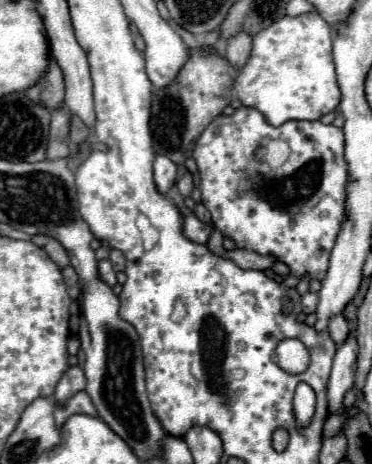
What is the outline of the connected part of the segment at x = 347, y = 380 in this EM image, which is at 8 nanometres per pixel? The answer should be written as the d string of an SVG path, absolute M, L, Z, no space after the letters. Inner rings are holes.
M350 331L346 341L338 345L338 351L334 355L330 383L328 383L328 411L334 413L342 407L344 393L354 387L354 375L356 375L356 331Z

